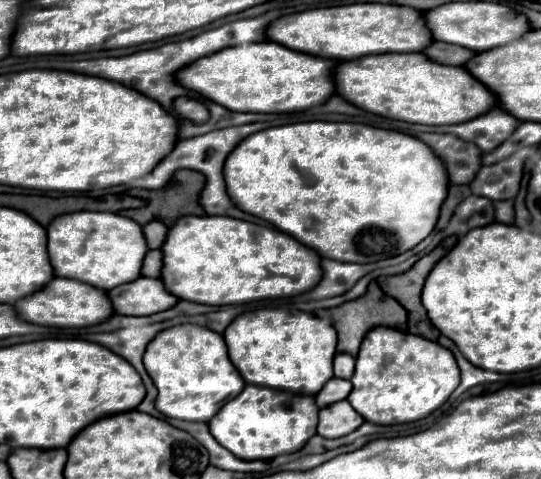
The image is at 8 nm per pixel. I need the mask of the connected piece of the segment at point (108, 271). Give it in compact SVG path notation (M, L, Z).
M78 211L60 215L48 225L48 253L56 277L76 279L104 291L134 281L142 271L148 251L146 237L142 237L142 225L116 213Z

